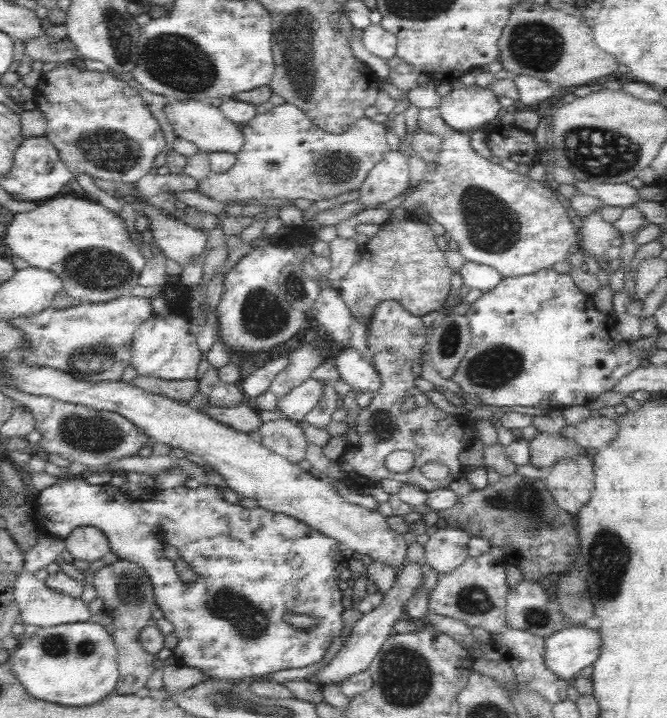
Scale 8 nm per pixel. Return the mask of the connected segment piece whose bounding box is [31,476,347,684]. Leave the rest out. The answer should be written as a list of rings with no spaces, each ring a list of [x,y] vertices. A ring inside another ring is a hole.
[[[80,476],[70,480],[52,484],[49,488],[42,490],[35,499],[34,512],[31,515],[32,520],[36,520],[36,524],[40,528],[44,528],[48,534],[57,539],[65,539],[73,530],[80,526],[93,526],[104,533],[108,539],[110,550],[119,558],[119,560],[127,560],[144,569],[144,573],[148,579],[152,581],[154,598],[157,607],[162,610],[163,617],[173,624],[173,635],[178,638],[178,643],[173,648],[172,661],[197,668],[203,674],[203,682],[206,680],[223,680],[238,684],[238,680],[244,678],[262,678],[280,670],[292,670],[292,668],[306,668],[306,666],[314,666],[318,662],[322,662],[326,649],[330,648],[332,640],[336,636],[340,636],[342,632],[342,590],[339,580],[342,571],[342,562],[347,556],[337,540],[322,534],[318,530],[304,524],[298,519],[291,518],[279,513],[269,512],[261,507],[248,509],[238,504],[230,504],[226,502],[223,496],[223,490],[214,486],[201,485],[199,488],[186,488],[178,486],[178,488],[170,488],[164,492],[156,493],[154,498],[148,501],[134,501],[128,498],[126,494],[120,492],[118,488],[114,488],[110,484],[102,486],[92,486],[88,484],[84,477]],[[179,556],[188,566],[192,566],[192,570],[196,573],[194,582],[183,582],[176,571],[174,557]],[[292,612],[292,614],[300,614],[300,616],[312,616],[316,622],[316,626],[311,629],[298,629],[292,625],[286,624],[284,614]]]

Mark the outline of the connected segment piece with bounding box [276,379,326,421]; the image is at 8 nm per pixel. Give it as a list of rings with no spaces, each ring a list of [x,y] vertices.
[[[308,379],[298,385],[294,390],[291,390],[276,402],[276,409],[280,410],[291,418],[291,420],[300,420],[320,402],[322,392],[324,392],[324,384],[326,381]]]

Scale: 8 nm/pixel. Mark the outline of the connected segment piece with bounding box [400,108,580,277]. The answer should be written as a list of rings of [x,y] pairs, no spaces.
[[[438,108],[420,111],[417,123],[418,129],[441,136],[441,149],[435,162],[427,165],[423,180],[400,206],[407,211],[415,207],[428,210],[459,245],[459,253],[467,262],[494,267],[503,277],[524,276],[566,260],[575,246],[579,245],[578,230],[568,219],[563,202],[557,199],[550,186],[481,157],[470,143],[470,132],[457,131],[446,125]]]

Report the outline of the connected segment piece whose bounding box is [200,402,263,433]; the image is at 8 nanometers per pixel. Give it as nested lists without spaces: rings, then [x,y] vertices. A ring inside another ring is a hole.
[[[243,402],[232,408],[222,408],[221,406],[211,406],[206,409],[200,409],[202,413],[214,417],[229,428],[244,433],[254,433],[259,431],[262,426],[262,419],[258,410],[252,405]]]

